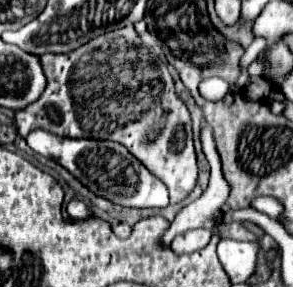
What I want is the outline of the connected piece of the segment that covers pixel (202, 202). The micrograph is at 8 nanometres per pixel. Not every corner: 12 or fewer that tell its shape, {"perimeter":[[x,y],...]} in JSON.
{"perimeter":[[203,121],[201,145],[211,165],[205,193],[183,207],[163,233],[165,247],[191,229],[213,229],[223,217],[229,185],[211,127]]}

